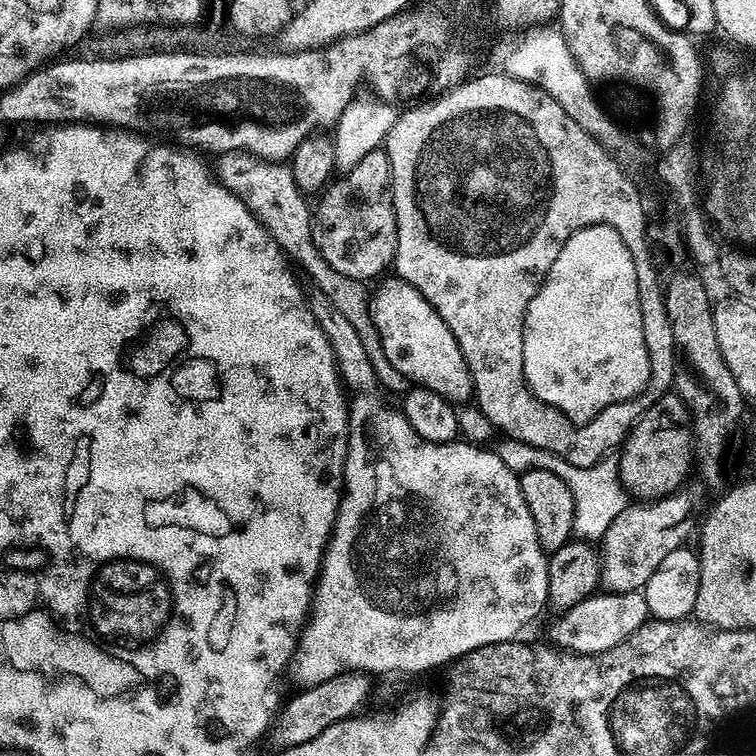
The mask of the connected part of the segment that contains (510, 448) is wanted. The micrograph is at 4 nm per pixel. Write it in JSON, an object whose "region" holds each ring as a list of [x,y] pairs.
{"region":[[[511,438],[501,439],[500,445],[495,445],[494,451],[510,470],[517,474],[530,470],[550,470],[550,474],[558,474],[562,482],[570,490],[574,498],[574,526],[573,533],[585,542],[599,542],[603,540],[610,522],[622,514],[626,506],[626,493],[620,483],[620,458],[619,455],[609,454],[603,456],[594,466],[574,466],[552,452],[542,450],[538,446],[530,446],[526,442],[518,442]]]}

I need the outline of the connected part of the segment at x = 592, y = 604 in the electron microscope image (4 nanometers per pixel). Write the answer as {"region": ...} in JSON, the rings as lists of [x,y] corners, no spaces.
{"region":[[[643,591],[638,592],[604,592],[586,597],[578,606],[567,609],[564,616],[552,628],[552,636],[561,649],[577,653],[582,656],[598,654],[618,646],[638,626],[647,624],[650,619],[648,603]]]}

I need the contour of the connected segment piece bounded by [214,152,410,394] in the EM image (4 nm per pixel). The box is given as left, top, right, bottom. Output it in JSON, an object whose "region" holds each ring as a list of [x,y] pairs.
{"region":[[[221,152],[215,157],[214,179],[230,194],[234,194],[256,216],[276,245],[293,261],[298,260],[309,278],[316,283],[315,289],[324,292],[328,301],[338,306],[338,311],[354,326],[358,338],[362,338],[362,347],[370,357],[370,366],[374,366],[374,374],[385,389],[404,394],[410,388],[410,381],[396,369],[383,349],[382,338],[378,336],[378,326],[374,326],[372,317],[372,297],[365,281],[355,280],[346,274],[338,274],[330,262],[326,262],[323,251],[312,237],[314,212],[308,209],[305,193],[294,182],[291,167],[284,162],[259,160],[249,152]]]}

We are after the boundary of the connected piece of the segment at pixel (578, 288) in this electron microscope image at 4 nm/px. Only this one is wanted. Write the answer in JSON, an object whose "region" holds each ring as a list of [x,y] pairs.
{"region":[[[571,243],[564,244],[558,250],[552,263],[540,274],[536,286],[532,288],[532,304],[526,314],[526,330],[524,330],[524,370],[528,374],[528,384],[536,390],[536,398],[554,406],[575,426],[581,424],[594,414],[611,409],[611,404],[622,405],[638,395],[647,385],[651,376],[651,364],[647,357],[645,339],[642,338],[642,313],[639,310],[638,270],[634,266],[634,258],[630,250],[623,246],[617,248],[572,248]]]}

